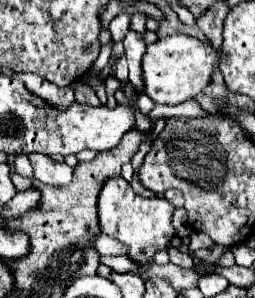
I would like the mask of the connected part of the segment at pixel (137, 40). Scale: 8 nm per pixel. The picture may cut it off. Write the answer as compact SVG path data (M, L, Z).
M129 32L123 40L125 44L125 56L129 62L129 82L137 92L143 92L143 74L141 74L141 58L145 54L145 42L143 34L139 32Z

